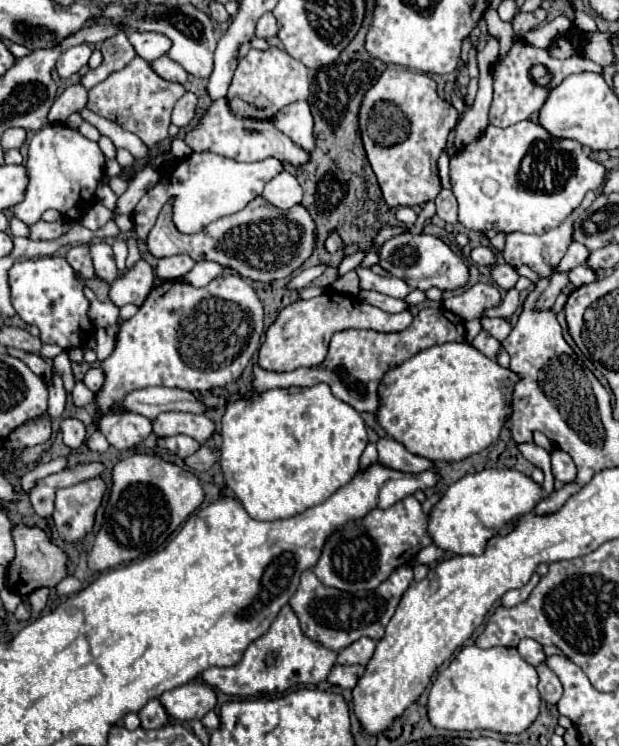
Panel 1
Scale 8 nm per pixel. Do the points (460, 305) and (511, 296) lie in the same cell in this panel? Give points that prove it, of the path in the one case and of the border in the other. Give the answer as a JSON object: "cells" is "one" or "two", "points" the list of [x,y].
{"cells":"two","points":[[483,315],[483,313],[487,309],[492,309],[496,306],[499,306],[501,304],[502,299]]}

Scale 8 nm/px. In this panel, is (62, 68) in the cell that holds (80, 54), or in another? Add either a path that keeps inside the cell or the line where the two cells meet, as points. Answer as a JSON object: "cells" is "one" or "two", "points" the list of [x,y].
{"cells":"one","points":[[70,59]]}

